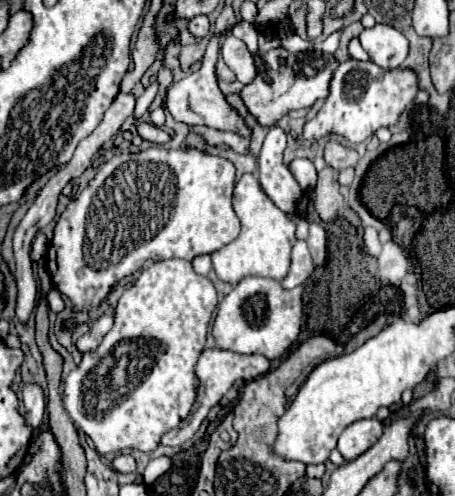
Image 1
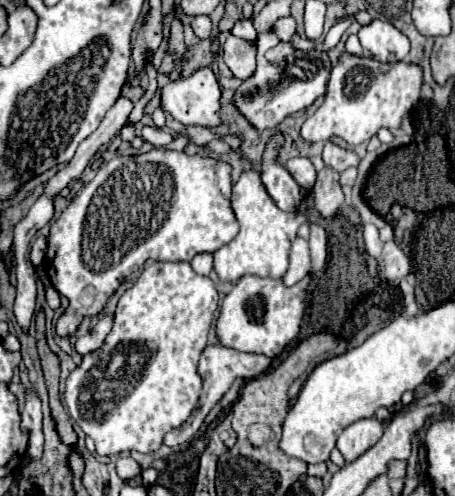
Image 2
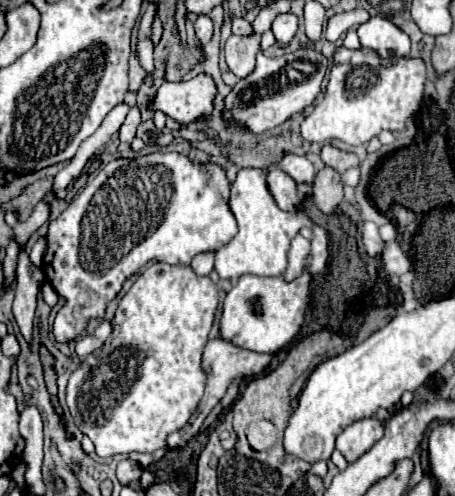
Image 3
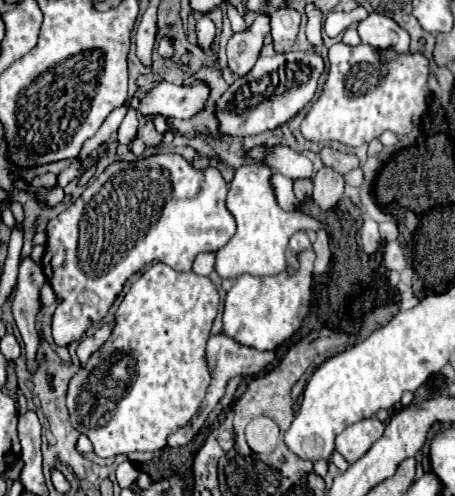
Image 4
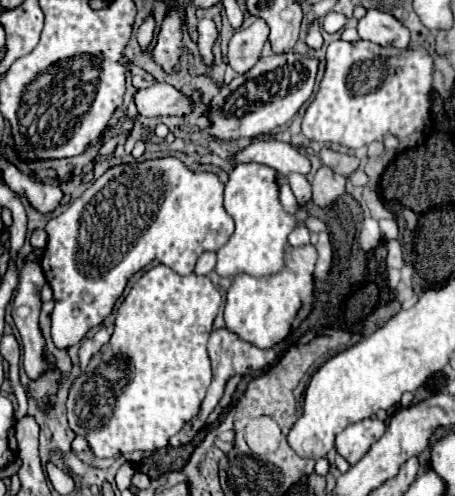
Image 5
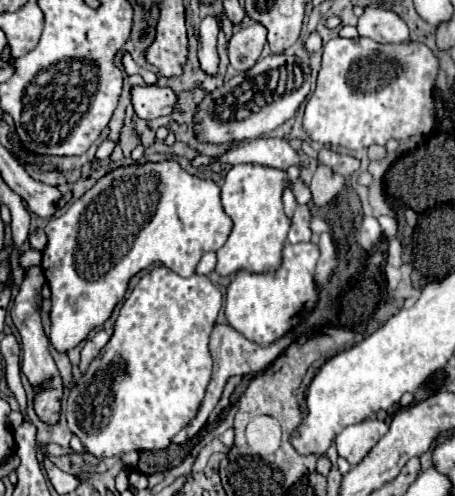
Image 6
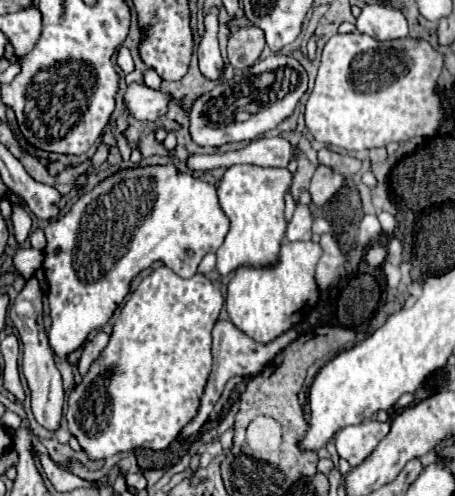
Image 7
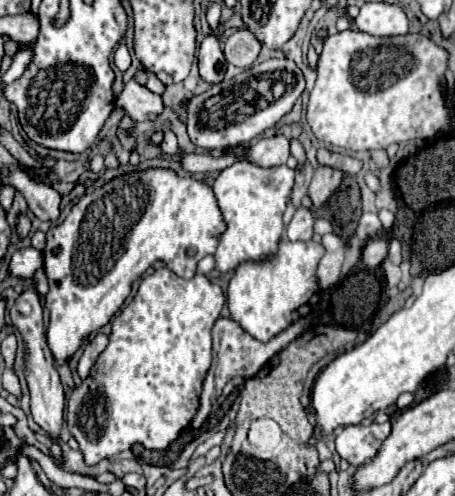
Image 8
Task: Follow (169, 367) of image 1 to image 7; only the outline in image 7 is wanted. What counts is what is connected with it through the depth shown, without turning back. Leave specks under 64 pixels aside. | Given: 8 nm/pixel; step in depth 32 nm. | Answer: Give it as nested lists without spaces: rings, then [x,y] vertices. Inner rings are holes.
[[[160,266],[142,278],[138,288],[130,294],[130,300],[120,310],[108,346],[100,352],[98,360],[94,360],[82,382],[72,388],[68,398],[68,428],[90,458],[102,460],[134,448],[164,450],[196,416],[212,370],[210,332],[222,306],[224,296],[220,288],[202,274],[180,278],[170,268]]]

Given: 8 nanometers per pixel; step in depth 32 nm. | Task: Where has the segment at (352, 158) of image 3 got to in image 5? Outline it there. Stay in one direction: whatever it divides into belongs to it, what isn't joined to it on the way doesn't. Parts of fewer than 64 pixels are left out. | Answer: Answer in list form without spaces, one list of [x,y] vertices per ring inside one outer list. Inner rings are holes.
[[[330,148],[320,150],[320,160],[322,160],[322,164],[326,164],[328,168],[332,168],[334,172],[338,172],[342,176],[352,174],[358,168],[358,158],[356,156],[340,154],[340,152],[334,152]]]

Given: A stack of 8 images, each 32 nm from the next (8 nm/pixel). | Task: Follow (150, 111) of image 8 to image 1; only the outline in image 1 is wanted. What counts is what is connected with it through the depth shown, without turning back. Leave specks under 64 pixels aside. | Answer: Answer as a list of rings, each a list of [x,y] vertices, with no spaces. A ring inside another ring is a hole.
[[[212,36],[208,46],[206,46],[206,62],[202,64],[202,68],[198,72],[188,74],[180,82],[174,82],[166,90],[166,94],[168,94],[168,102],[166,102],[168,110],[174,116],[174,120],[180,120],[180,122],[184,122],[188,126],[204,124],[204,126],[210,126],[210,128],[216,128],[216,130],[234,132],[234,134],[238,134],[242,138],[250,138],[252,130],[250,130],[250,126],[246,126],[246,118],[226,102],[224,94],[218,88],[218,82],[216,82],[216,76],[214,76],[214,62],[216,62],[216,56],[218,56],[218,44],[220,44],[218,38]]]

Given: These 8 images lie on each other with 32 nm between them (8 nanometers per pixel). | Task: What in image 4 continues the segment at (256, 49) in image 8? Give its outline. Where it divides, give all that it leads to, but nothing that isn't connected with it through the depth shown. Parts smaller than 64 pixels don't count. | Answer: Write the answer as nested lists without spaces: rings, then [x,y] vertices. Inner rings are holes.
[[[258,14],[254,24],[240,34],[232,34],[226,46],[226,56],[228,56],[228,66],[234,74],[246,76],[262,50],[262,40],[270,32],[270,16],[268,14]]]

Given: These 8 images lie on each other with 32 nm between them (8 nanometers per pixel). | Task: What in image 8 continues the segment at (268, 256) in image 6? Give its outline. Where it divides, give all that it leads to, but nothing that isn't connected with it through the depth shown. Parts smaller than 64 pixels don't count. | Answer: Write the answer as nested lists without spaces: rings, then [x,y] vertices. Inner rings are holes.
[[[236,162],[220,172],[212,188],[228,224],[216,250],[216,268],[226,274],[244,262],[262,262],[276,254],[284,230],[282,214],[292,192],[295,170],[287,165],[263,168],[250,162]]]

